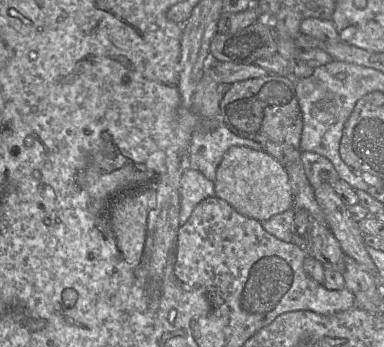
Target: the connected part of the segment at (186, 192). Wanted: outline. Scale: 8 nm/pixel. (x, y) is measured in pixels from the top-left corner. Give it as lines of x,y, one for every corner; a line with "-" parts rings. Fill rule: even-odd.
185,169
180,181
179,224
185,224
192,211
204,199
214,196
214,183
201,172

